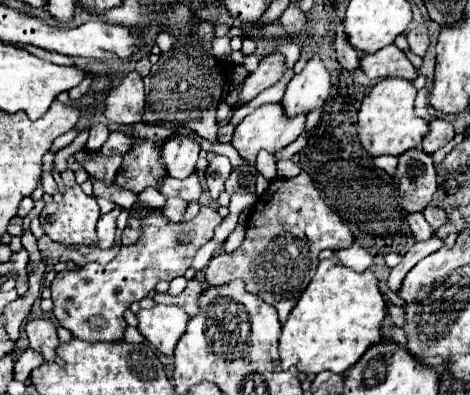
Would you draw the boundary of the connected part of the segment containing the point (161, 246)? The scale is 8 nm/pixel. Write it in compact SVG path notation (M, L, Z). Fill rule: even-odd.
M201 207L199 215L189 223L171 223L161 211L151 211L143 219L143 235L135 245L121 247L119 255L107 263L87 263L77 269L65 269L57 273L51 283L51 299L53 299L53 315L57 323L73 333L75 339L81 341L107 341L117 343L123 339L127 329L123 313L131 303L147 297L159 281L173 281L191 267L193 255L205 245L215 227L223 219L211 207ZM179 235L191 235L191 243L179 243Z

